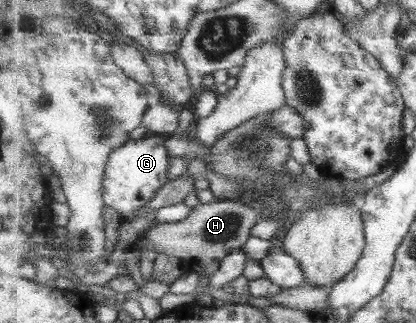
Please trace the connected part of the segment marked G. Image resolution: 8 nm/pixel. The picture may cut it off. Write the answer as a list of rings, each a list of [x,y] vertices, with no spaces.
[[[148,134],[113,151],[107,164],[107,174],[103,183],[105,204],[117,211],[121,217],[136,214],[157,195],[157,192],[170,180],[171,155],[167,151],[166,140],[158,134]]]

